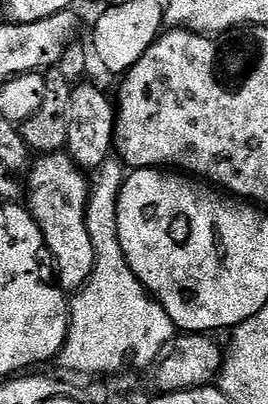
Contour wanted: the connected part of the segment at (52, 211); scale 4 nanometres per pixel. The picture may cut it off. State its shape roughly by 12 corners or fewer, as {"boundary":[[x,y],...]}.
{"boundary":[[67,151],[37,155],[26,207],[55,279],[84,287],[96,261],[90,180]]}

